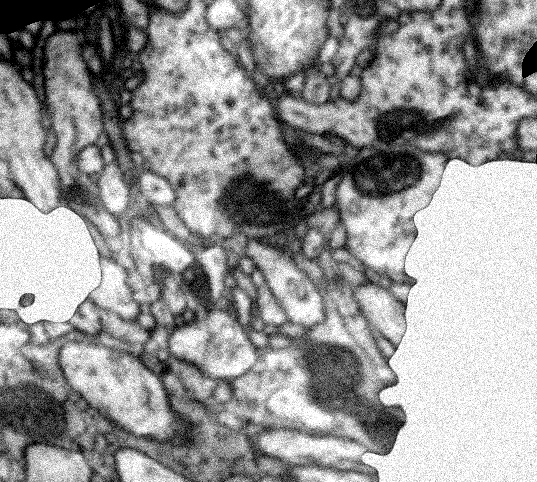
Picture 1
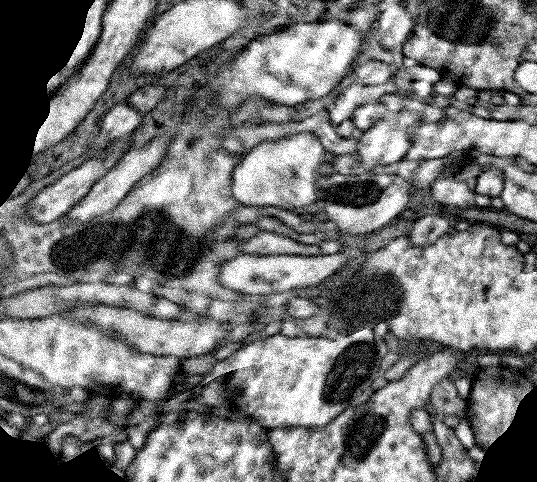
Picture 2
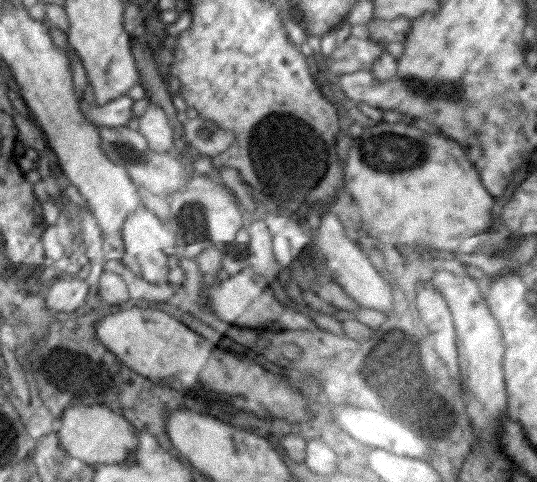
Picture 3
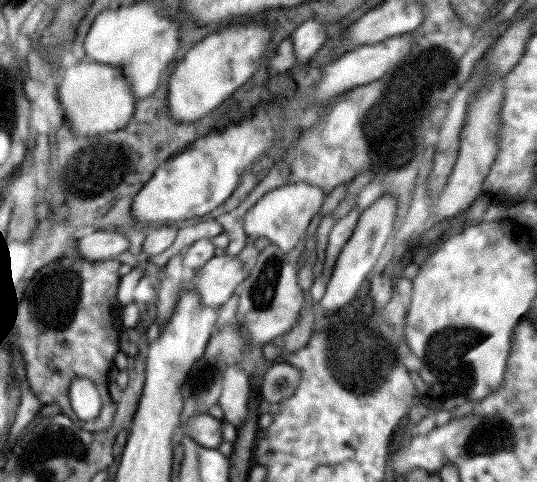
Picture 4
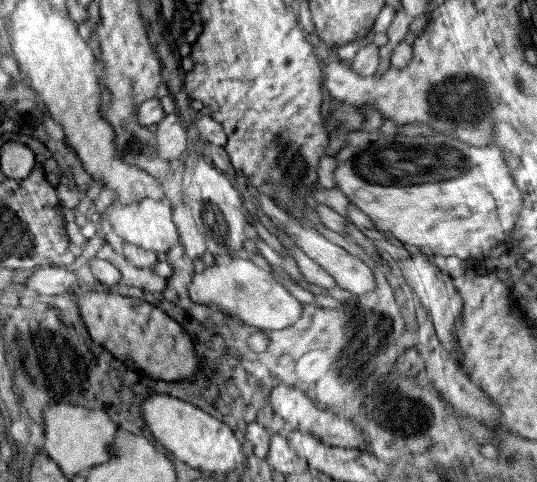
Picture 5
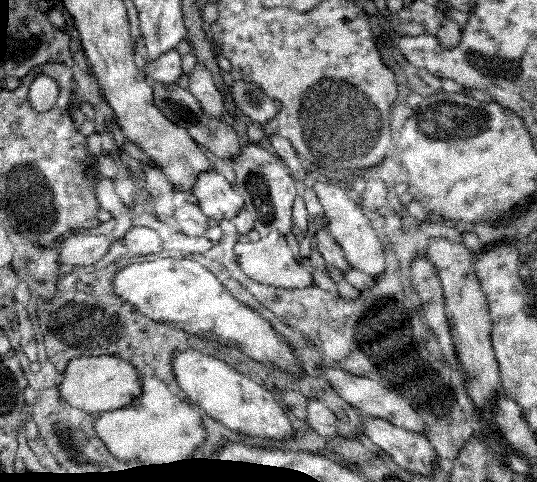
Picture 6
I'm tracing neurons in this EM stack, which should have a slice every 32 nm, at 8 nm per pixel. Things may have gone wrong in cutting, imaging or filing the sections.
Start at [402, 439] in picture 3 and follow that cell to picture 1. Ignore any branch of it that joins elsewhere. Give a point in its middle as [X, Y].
[299, 449]

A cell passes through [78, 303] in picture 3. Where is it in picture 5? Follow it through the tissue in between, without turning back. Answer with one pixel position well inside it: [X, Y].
[54, 281]

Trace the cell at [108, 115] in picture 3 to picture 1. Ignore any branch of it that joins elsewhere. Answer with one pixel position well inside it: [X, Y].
[89, 161]

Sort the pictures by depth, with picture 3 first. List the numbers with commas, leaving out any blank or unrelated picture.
3, 6, 4, 2, 1, 5

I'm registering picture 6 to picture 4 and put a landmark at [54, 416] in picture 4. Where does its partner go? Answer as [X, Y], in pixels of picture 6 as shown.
[9, 76]

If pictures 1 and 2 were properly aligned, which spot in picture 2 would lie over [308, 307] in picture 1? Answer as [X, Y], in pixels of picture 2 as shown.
[245, 275]

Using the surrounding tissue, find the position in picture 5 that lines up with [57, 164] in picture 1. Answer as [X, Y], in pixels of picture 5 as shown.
[114, 122]

